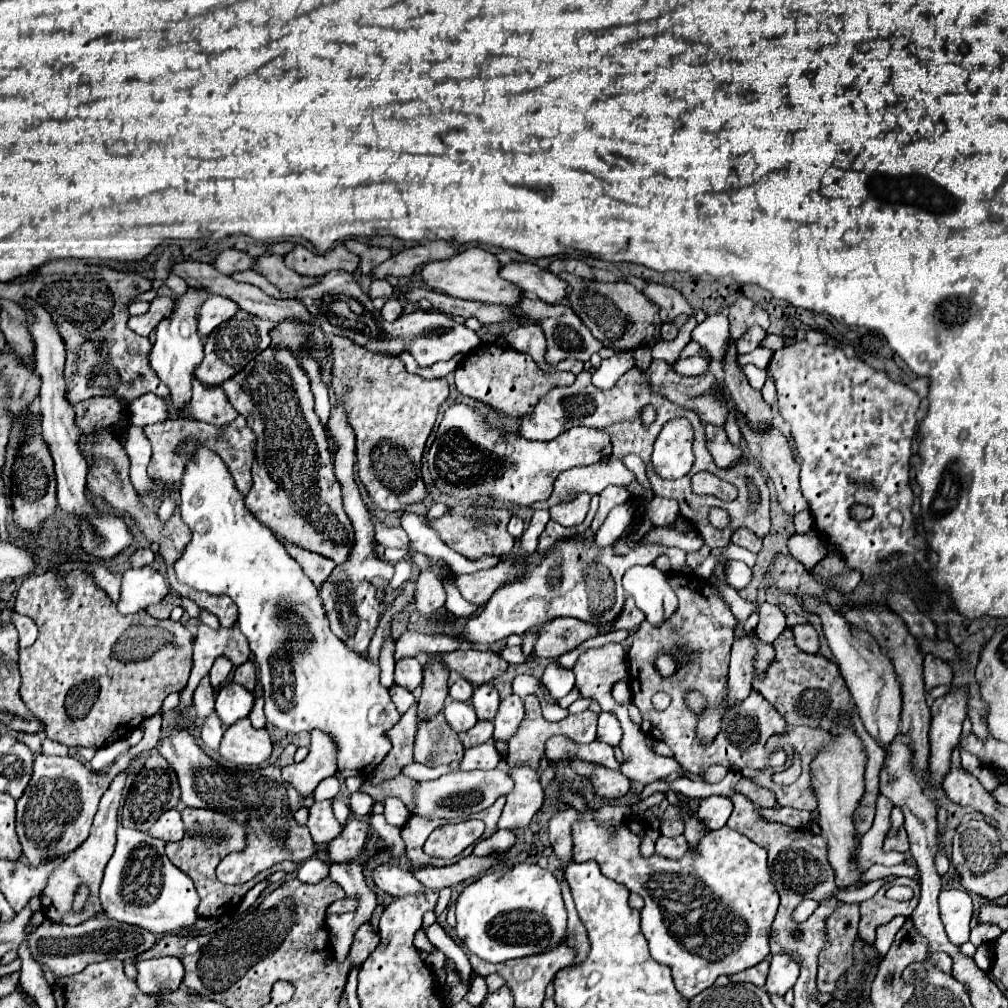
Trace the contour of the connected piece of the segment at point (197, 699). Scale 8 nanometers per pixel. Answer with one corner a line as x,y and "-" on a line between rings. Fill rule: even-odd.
208,676
202,678
200,686
194,692
194,710
196,710
198,724
202,724
214,712
214,690
208,682

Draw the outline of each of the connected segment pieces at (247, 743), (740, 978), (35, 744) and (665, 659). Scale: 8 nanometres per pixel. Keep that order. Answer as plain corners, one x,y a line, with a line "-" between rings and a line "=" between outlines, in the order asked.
248,718
232,724
220,744
220,756
238,766
258,766
272,754
272,740
266,728
256,730
=
762,960
758,966
752,966
752,968
744,970
744,972
732,974
730,980
732,982
752,982
756,986
764,986
766,976
768,976
768,964
770,964
770,960
=
14,734
20,742
24,742
32,752
40,750
40,742
44,740
44,734
=
662,654
662,656
656,658
656,668
658,668
658,672
660,672
662,676
670,676
670,674
676,672
676,662
674,662
670,656

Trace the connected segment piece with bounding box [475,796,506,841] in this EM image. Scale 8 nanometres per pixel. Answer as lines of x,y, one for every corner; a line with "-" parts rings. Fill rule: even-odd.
506,796
498,798
490,808
486,808
486,810
475,814
475,818
482,820
482,822
486,824
486,830
484,830
481,836
481,841
492,836
492,834
498,830
498,818
500,818
500,814
502,814
502,810
504,810
504,804
506,804

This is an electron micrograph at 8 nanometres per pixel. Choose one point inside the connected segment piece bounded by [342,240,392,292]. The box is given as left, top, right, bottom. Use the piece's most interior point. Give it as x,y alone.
370,257

